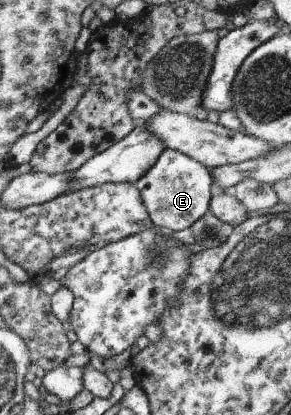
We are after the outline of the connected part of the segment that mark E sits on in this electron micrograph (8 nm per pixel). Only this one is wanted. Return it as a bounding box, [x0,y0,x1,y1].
[134,149,212,232]

